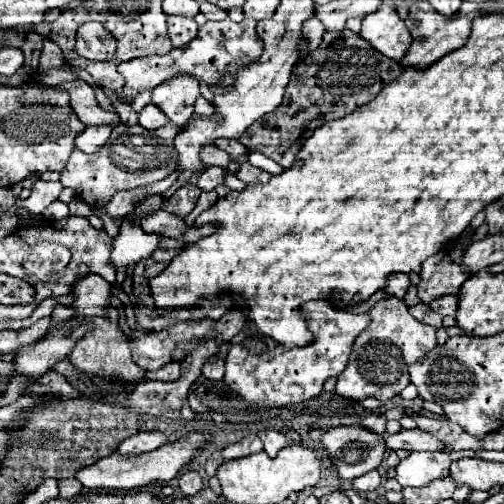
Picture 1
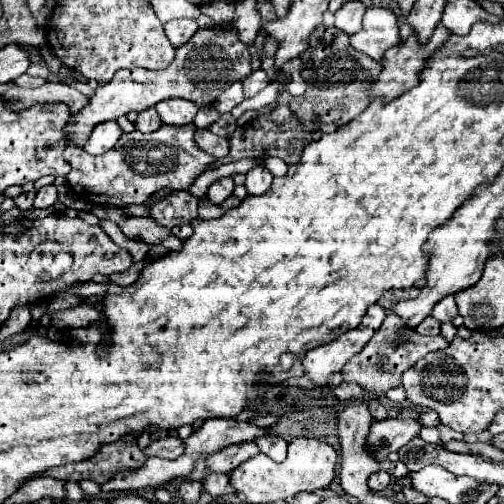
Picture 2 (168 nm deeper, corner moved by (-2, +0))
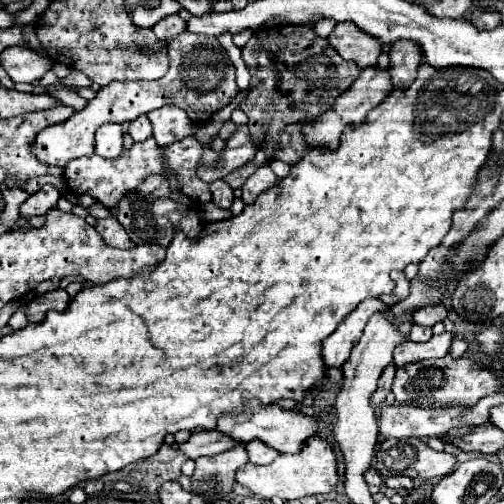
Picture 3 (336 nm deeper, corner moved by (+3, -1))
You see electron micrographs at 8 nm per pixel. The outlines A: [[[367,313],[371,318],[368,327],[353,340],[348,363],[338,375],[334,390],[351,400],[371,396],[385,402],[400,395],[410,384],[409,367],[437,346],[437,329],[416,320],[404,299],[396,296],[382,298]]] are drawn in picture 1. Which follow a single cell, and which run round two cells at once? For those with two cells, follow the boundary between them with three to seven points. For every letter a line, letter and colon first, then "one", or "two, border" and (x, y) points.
A: one

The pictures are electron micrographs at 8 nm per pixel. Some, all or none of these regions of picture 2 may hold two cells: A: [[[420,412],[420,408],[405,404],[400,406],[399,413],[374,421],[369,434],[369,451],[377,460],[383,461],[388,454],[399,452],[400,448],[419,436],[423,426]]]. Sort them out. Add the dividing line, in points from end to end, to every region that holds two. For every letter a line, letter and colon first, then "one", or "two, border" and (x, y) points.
A: one

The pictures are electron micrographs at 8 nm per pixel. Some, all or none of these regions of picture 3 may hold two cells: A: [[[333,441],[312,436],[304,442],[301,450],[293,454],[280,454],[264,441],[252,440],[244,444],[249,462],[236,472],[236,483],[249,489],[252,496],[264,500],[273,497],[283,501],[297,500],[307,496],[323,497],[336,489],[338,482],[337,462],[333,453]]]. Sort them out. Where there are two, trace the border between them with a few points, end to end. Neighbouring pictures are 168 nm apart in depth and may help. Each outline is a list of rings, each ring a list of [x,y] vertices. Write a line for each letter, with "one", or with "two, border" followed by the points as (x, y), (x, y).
A: two, border (279, 453), (267, 464), (259, 465), (249, 462)

